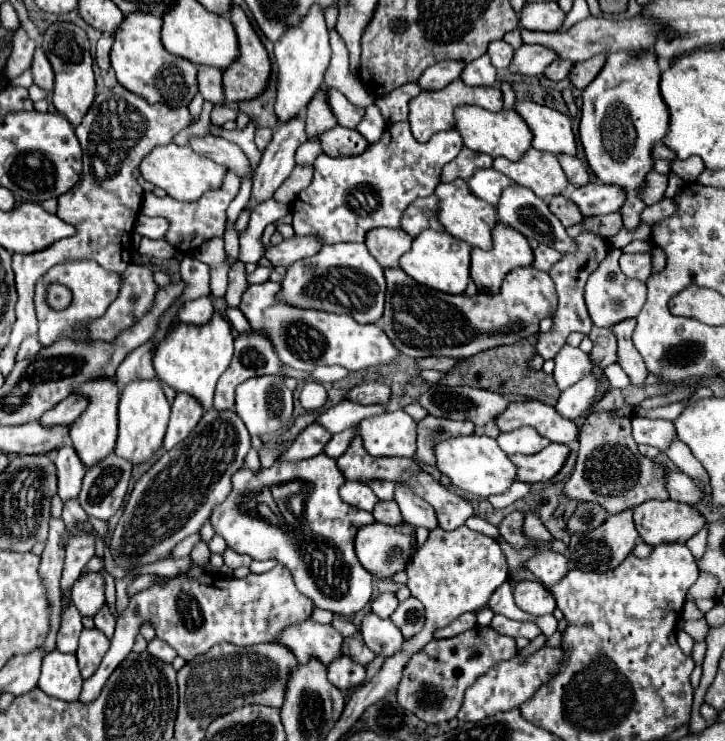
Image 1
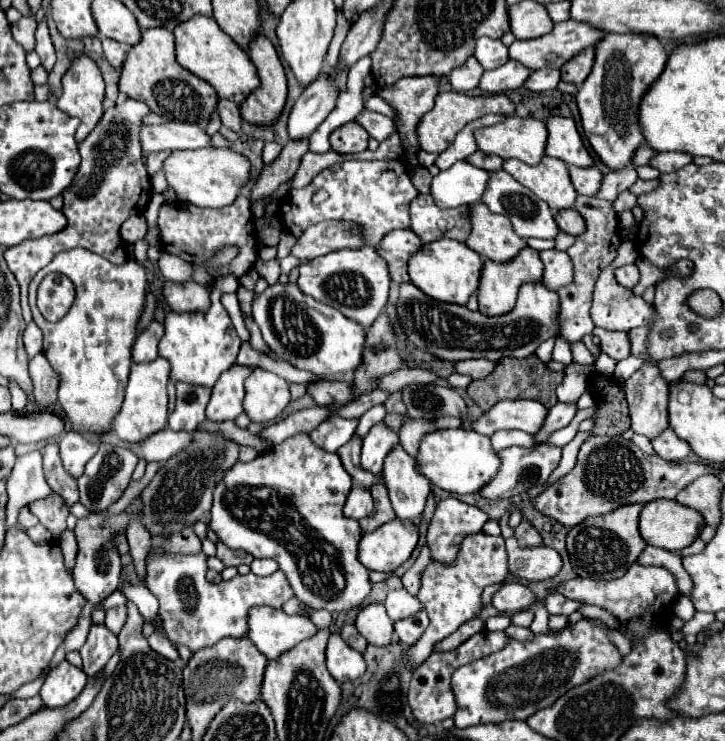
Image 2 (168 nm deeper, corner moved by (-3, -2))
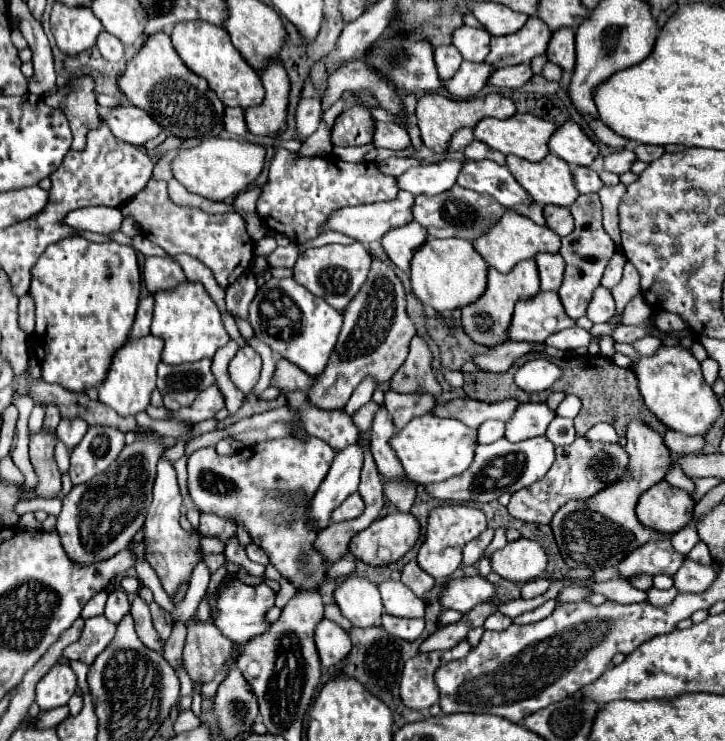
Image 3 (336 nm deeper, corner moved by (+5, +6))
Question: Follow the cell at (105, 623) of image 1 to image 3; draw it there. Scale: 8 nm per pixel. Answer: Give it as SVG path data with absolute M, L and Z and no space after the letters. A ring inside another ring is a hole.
M118 587L114 593L108 595L108 603L106 603L104 615L108 617L108 621L120 623L120 619L122 619L124 615L128 615L128 611L130 611L130 601L128 601L128 597L126 597L126 591Z

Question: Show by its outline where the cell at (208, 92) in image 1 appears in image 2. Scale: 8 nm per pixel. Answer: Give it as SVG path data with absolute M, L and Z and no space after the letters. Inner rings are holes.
M220 97L216 111L218 111L218 115L222 117L222 125L226 125L226 127L230 127L230 129L234 129L234 131L240 131L240 121L242 121L242 117L240 117L238 105L236 105L234 101Z

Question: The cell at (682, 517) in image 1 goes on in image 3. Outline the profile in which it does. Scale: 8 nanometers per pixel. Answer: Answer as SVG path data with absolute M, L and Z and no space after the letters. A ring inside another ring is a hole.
M660 481L652 489L644 491L636 505L640 523L668 535L684 529L692 521L692 511L694 499L666 481Z

